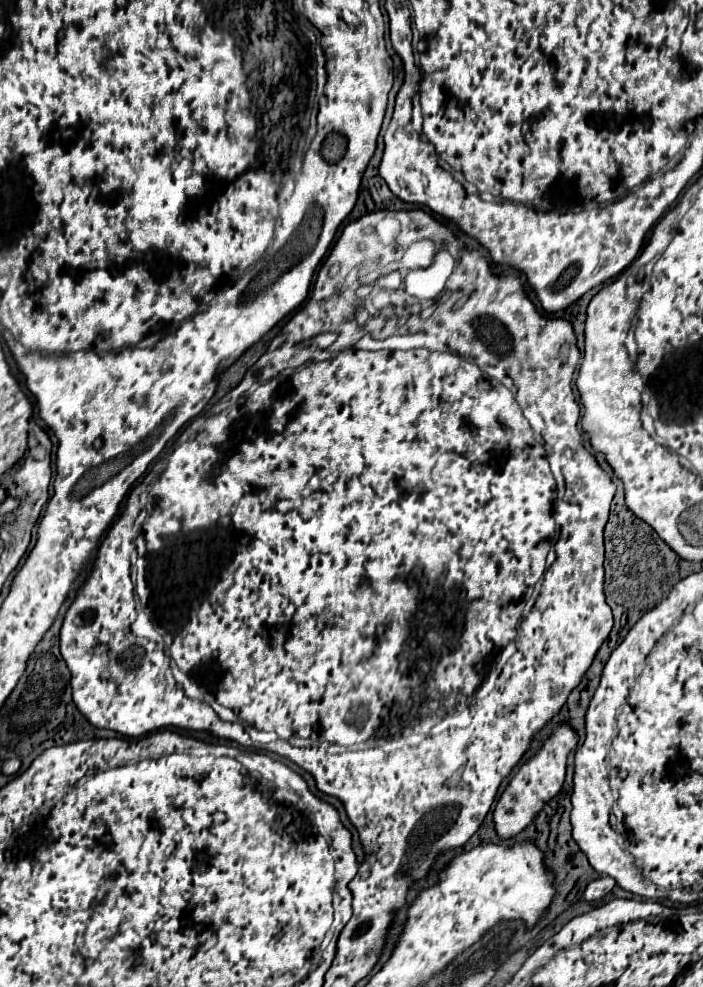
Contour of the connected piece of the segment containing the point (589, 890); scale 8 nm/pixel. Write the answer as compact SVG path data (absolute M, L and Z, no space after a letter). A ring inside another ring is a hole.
M602 876L602 878L598 878L598 880L592 880L592 882L586 886L586 890L584 890L584 898L586 898L588 902L598 900L598 898L602 898L606 892L610 892L614 886L616 886L616 882L614 882L612 878Z

